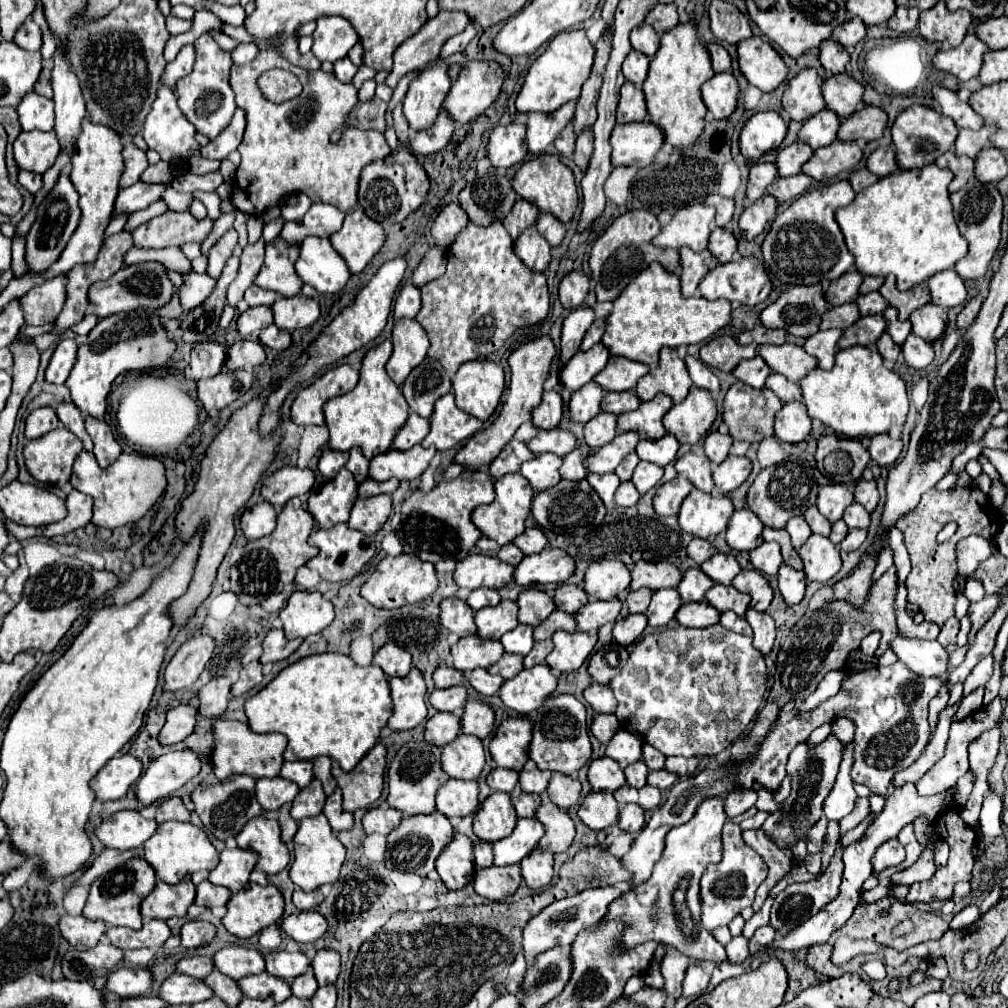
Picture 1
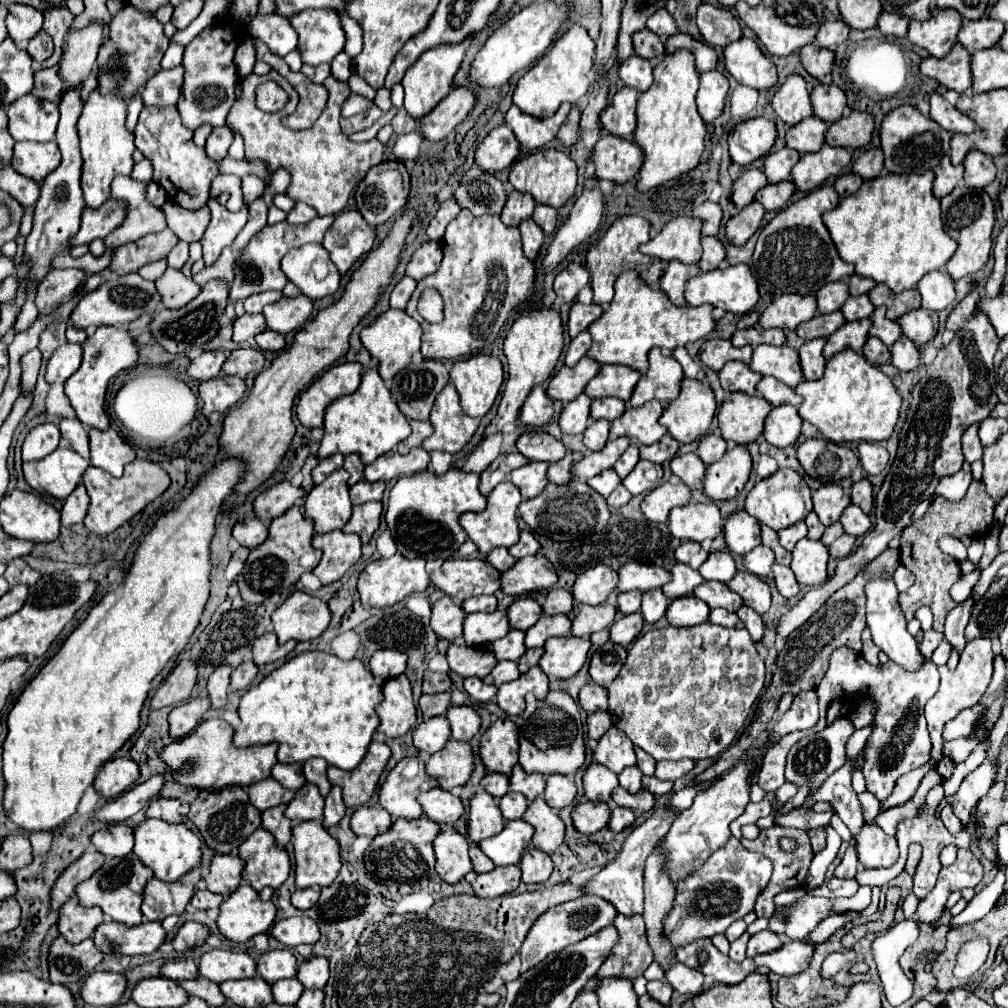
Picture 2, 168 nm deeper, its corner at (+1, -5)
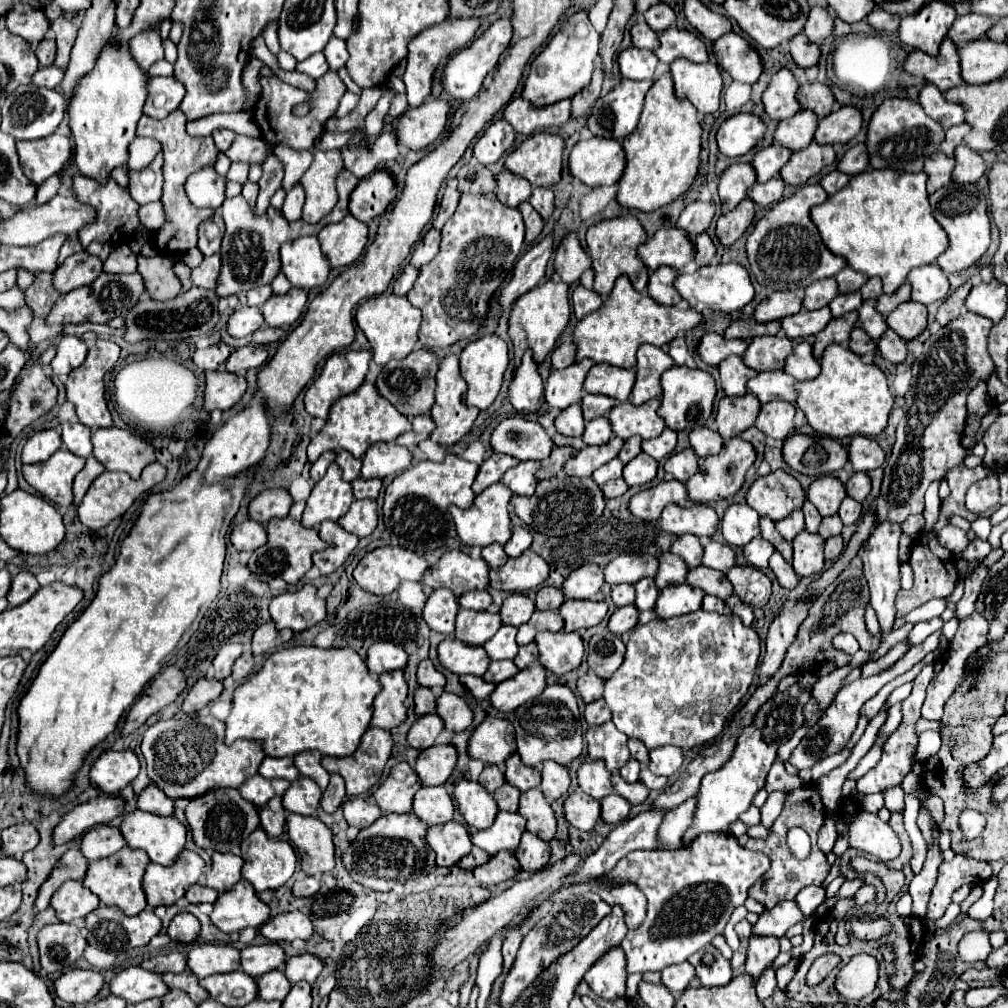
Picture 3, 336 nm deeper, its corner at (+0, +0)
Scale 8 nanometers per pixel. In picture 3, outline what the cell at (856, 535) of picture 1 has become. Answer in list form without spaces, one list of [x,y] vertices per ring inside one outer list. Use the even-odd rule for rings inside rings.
[[[842,535],[830,537],[830,539],[826,541],[826,549],[824,549],[826,561],[832,561],[832,559],[836,559],[836,557],[838,557],[842,551],[844,551],[844,539],[842,539]]]

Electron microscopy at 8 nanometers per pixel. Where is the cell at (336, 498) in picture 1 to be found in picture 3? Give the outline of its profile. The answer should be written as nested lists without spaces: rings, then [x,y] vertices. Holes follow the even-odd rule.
[[[332,463],[326,475],[314,485],[302,515],[304,527],[318,527],[322,521],[338,521],[354,501],[350,483],[342,481],[342,469]]]

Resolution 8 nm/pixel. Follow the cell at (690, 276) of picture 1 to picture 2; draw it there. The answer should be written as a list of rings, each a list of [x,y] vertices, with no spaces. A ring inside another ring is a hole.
[[[671,260],[671,262],[667,262],[667,268],[665,268],[665,272],[659,280],[659,286],[675,306],[683,306],[683,302],[685,302],[685,298],[683,298],[685,284],[693,276],[697,276],[697,266],[695,264],[685,266],[679,260]]]

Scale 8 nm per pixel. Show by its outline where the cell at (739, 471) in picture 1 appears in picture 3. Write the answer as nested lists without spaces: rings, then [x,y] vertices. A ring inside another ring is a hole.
[[[734,437],[730,441],[724,443],[722,451],[718,455],[712,457],[704,457],[698,461],[698,473],[690,477],[690,481],[686,483],[690,499],[694,503],[710,503],[710,501],[720,501],[720,499],[728,499],[734,497],[746,477],[746,471],[750,469],[750,465],[756,461],[756,451],[752,447],[752,443],[744,441],[742,437]]]

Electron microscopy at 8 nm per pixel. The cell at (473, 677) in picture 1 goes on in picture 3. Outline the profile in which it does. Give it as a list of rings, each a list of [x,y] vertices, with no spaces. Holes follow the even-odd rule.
[[[462,675],[460,677],[460,683],[476,697],[476,699],[488,699],[490,693],[494,691],[494,683],[486,683],[482,677],[476,677],[476,675]]]

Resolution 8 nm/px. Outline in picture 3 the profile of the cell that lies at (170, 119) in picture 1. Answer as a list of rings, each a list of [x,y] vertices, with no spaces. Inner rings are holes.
[[[176,109],[172,111],[166,119],[150,119],[146,115],[142,115],[142,119],[138,121],[138,135],[142,137],[154,137],[162,143],[162,155],[164,155],[164,165],[162,165],[162,175],[164,175],[164,193],[162,193],[162,203],[166,207],[166,225],[162,225],[156,235],[154,235],[154,245],[168,253],[174,255],[176,251],[188,251],[192,247],[196,247],[198,241],[198,225],[208,219],[210,215],[214,215],[214,209],[198,209],[192,205],[192,201],[188,199],[186,191],[184,191],[184,183],[188,179],[188,175],[210,167],[216,163],[220,151],[216,149],[212,137],[192,137],[186,131],[186,115]]]

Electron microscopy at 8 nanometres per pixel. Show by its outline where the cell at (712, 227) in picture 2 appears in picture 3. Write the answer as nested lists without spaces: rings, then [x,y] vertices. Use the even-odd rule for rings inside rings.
[[[694,201],[694,203],[686,205],[686,209],[682,211],[682,215],[678,219],[678,227],[686,229],[690,233],[690,237],[696,237],[710,227],[714,213],[716,213],[716,205],[712,201],[708,201],[708,203]]]

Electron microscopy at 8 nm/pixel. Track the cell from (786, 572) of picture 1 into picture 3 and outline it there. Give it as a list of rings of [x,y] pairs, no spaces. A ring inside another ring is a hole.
[[[776,551],[772,557],[770,557],[770,569],[774,571],[774,575],[778,577],[778,583],[784,587],[784,589],[794,589],[798,585],[798,577],[792,569],[790,563],[784,561],[784,557]]]

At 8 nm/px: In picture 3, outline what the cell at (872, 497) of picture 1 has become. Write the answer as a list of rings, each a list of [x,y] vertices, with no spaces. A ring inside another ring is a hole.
[[[854,473],[846,483],[846,491],[850,497],[862,503],[870,493],[870,477],[866,473]]]

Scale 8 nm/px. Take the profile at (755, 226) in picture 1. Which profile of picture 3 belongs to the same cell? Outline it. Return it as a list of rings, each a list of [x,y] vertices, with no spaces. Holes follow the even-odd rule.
[[[744,199],[736,209],[732,209],[730,213],[722,215],[718,219],[718,227],[716,227],[716,237],[720,239],[722,245],[730,247],[734,245],[742,235],[744,231],[752,225],[754,221],[754,201],[752,199]]]

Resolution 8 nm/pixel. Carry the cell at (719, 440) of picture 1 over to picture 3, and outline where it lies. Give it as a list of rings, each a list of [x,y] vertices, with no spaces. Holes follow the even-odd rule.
[[[694,427],[690,433],[690,445],[698,457],[718,455],[718,451],[722,449],[722,437],[708,427]]]

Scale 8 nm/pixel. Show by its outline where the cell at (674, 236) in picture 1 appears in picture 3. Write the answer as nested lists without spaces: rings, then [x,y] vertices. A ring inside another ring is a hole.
[[[680,227],[658,229],[652,239],[638,247],[638,255],[650,271],[656,271],[662,265],[682,269],[694,259],[694,243]]]

